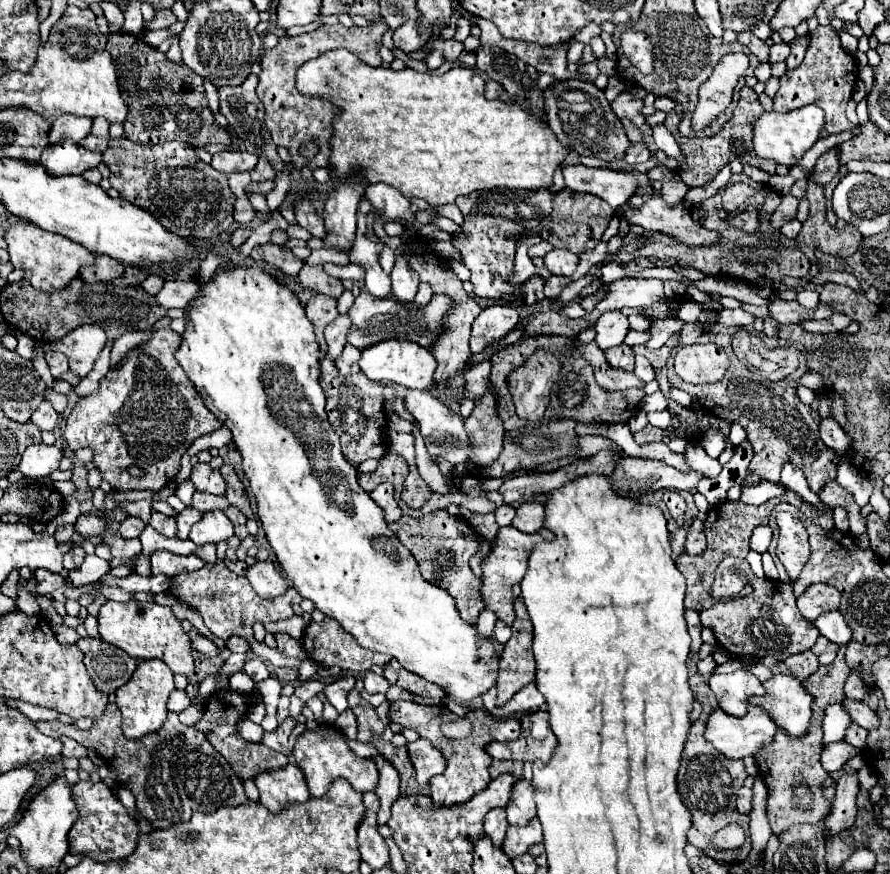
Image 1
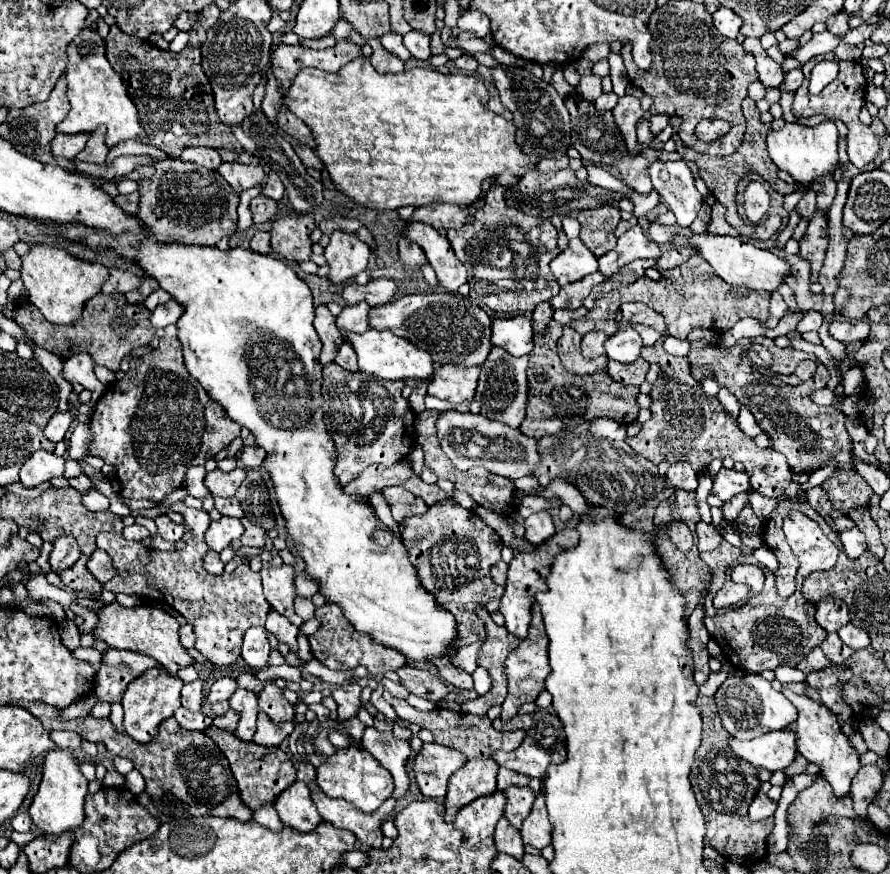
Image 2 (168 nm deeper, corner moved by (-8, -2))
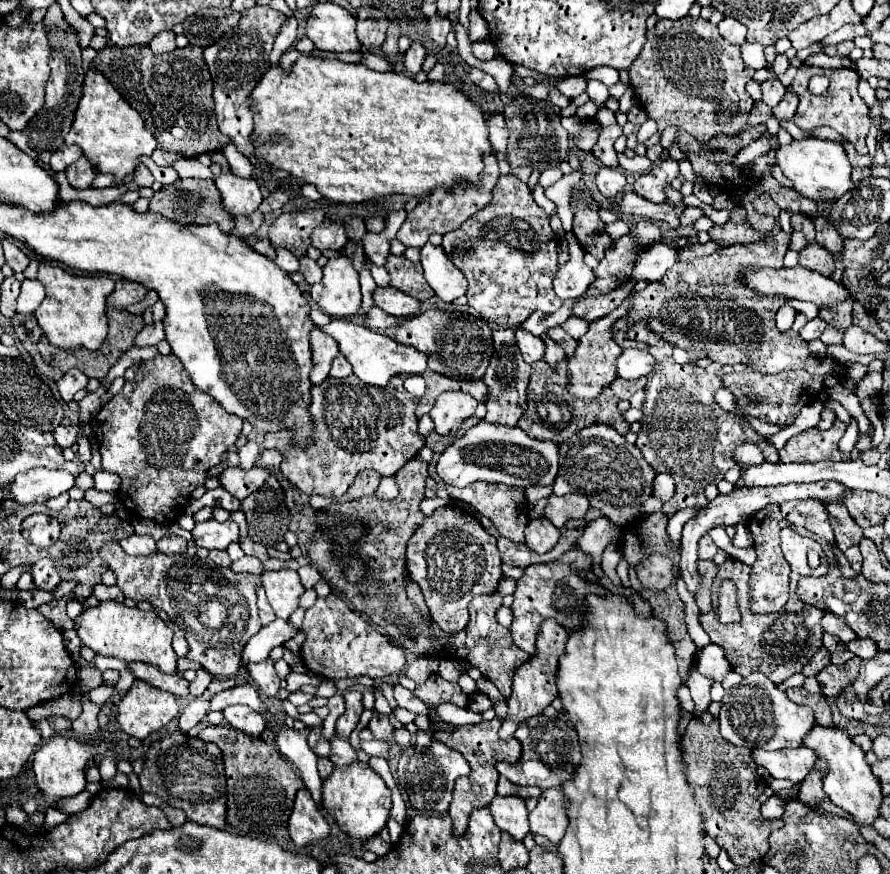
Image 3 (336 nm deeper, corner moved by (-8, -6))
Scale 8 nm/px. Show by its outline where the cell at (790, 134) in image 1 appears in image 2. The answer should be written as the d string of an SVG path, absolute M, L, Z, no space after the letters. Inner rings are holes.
M825 120L817 126L785 124L781 130L771 130L767 134L767 148L771 160L777 164L779 170L789 172L799 184L811 184L837 168L837 138L839 134L835 122L831 120Z

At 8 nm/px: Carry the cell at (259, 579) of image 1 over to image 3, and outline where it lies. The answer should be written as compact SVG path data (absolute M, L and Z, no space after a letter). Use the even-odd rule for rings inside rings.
M279 570L279 572L263 572L261 576L263 588L267 592L267 600L279 618L289 618L297 606L299 596L305 592L299 574L295 570Z

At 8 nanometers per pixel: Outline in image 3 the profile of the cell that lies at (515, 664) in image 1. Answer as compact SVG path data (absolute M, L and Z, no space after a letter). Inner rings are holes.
M545 620L545 624L541 624L541 630L537 634L537 654L531 656L529 662L525 662L521 668L517 668L513 676L513 694L507 700L509 712L503 720L503 726L499 728L499 738L503 740L511 738L521 722L525 722L531 716L543 714L543 710L557 698L555 678L557 678L557 668L559 668L559 656L565 654L567 640L569 640L569 632L561 628L555 620Z

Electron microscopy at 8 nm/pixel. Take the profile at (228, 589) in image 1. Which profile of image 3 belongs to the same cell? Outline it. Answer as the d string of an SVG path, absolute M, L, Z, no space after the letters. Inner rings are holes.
M105 544L101 556L117 574L117 586L127 598L151 602L167 612L167 616L185 632L189 660L199 662L213 676L235 678L239 674L243 648L249 638L261 630L255 598L261 576L237 574L231 568L215 568L207 560L203 564L203 558L197 556L167 556L161 552L129 556L119 544Z

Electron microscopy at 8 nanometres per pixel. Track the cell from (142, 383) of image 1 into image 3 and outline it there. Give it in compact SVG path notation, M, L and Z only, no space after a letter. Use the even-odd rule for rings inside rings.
M173 354L157 356L147 360L133 382L125 382L121 392L105 404L97 414L95 436L101 444L103 468L107 472L115 472L121 478L121 486L117 490L123 506L137 518L147 518L157 524L173 524L185 510L191 492L197 486L203 486L207 480L207 472L221 464L221 454L229 450L239 432L243 418L225 412L207 392L199 390L187 376L181 360Z

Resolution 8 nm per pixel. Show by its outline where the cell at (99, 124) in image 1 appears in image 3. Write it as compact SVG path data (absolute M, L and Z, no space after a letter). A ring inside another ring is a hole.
M81 156L77 162L73 162L73 164L65 170L65 174L67 174L67 182L69 182L73 188L77 188L77 190L89 188L91 182L93 182L93 178L97 176L97 174L93 172L93 166L89 164L89 160L85 160L85 156Z

